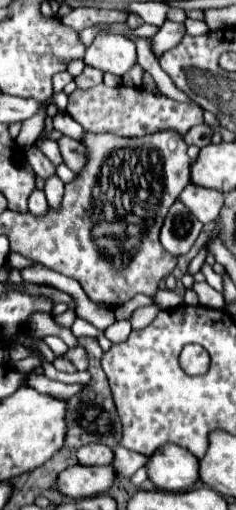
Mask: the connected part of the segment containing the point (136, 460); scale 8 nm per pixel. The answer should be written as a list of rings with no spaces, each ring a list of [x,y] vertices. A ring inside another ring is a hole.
[[[117,447],[117,449],[115,449],[115,463],[113,463],[113,465],[115,465],[117,473],[121,473],[121,475],[125,475],[125,477],[133,477],[133,473],[135,473],[139,467],[147,465],[147,459],[149,459],[149,457],[137,453],[137,451],[129,451],[129,449],[125,449],[125,447]]]

